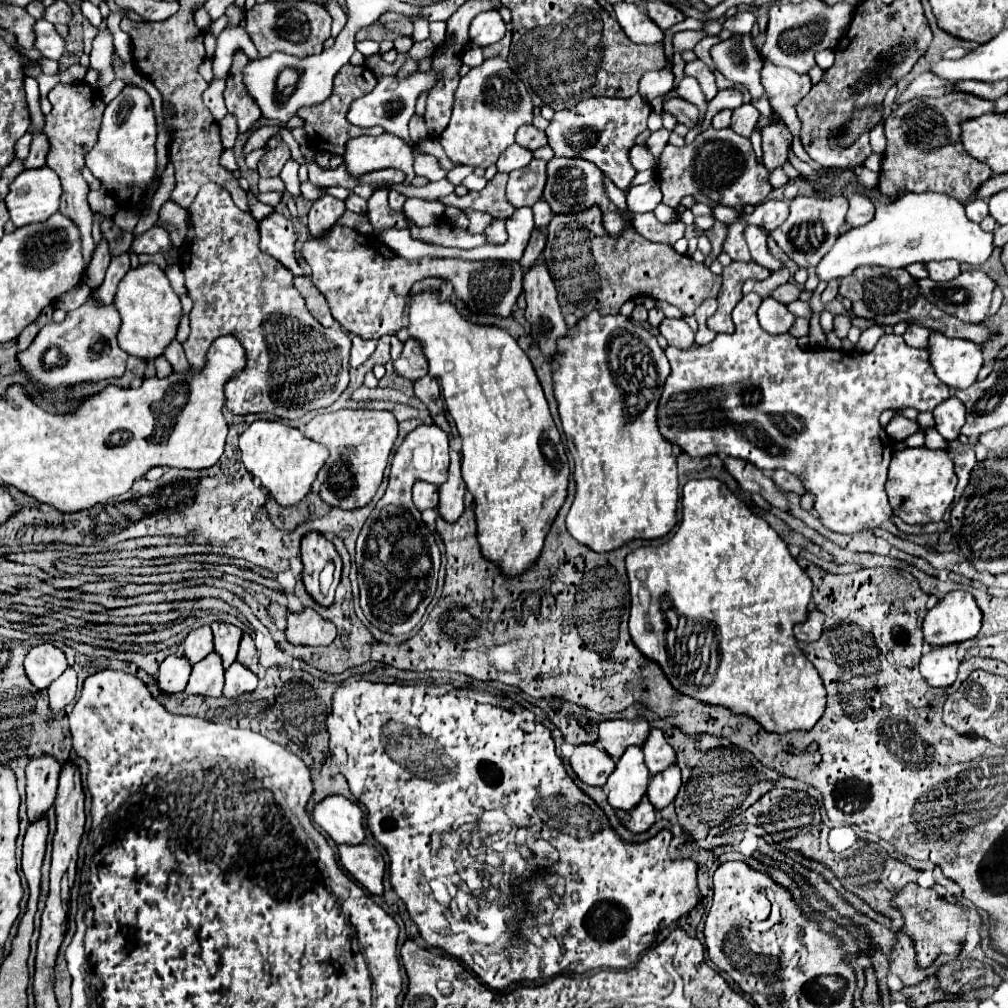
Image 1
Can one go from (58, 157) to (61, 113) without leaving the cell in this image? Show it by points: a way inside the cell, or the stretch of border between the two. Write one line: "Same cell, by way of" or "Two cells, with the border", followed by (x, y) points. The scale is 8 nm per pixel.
Same cell, by way of (57, 135)

